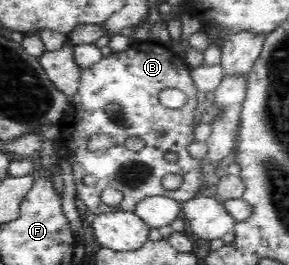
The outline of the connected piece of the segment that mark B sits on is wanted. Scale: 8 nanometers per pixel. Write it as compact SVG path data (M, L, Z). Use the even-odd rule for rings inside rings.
M132 39L129 48L124 51L112 52L107 57L102 57L96 64L88 66L81 70L80 84L78 92L71 98L68 111L60 122L57 123L57 135L63 145L66 146L67 153L74 153L74 162L71 164L73 170L73 179L77 188L77 196L84 202L87 209L95 215L112 213L118 211L133 211L137 204L150 196L166 196L177 201L187 201L196 197L196 194L206 186L204 184L204 172L202 172L202 162L194 162L194 158L189 154L189 145L195 142L194 128L198 122L194 122L196 118L197 89L191 77L191 69L185 64L184 59L178 57L168 46L156 44L150 40L138 41ZM178 89L184 92L188 98L188 102L181 108L166 108L160 103L158 94L162 90ZM111 103L118 103L122 110L119 114L108 114L105 107ZM91 134L108 134L116 141L116 146L108 148L108 150L99 150L90 152L88 150L88 138ZM136 136L142 138L148 146L144 146L142 150L136 154L138 158L132 160L132 150L128 150L125 144L126 138ZM176 153L178 161L174 163L166 162L166 154ZM86 174L93 174L97 177L97 183L94 186L85 185L82 178ZM166 174L180 174L183 182L176 190L167 190L162 185L162 178ZM106 188L120 190L123 199L114 208L102 204L100 194Z

